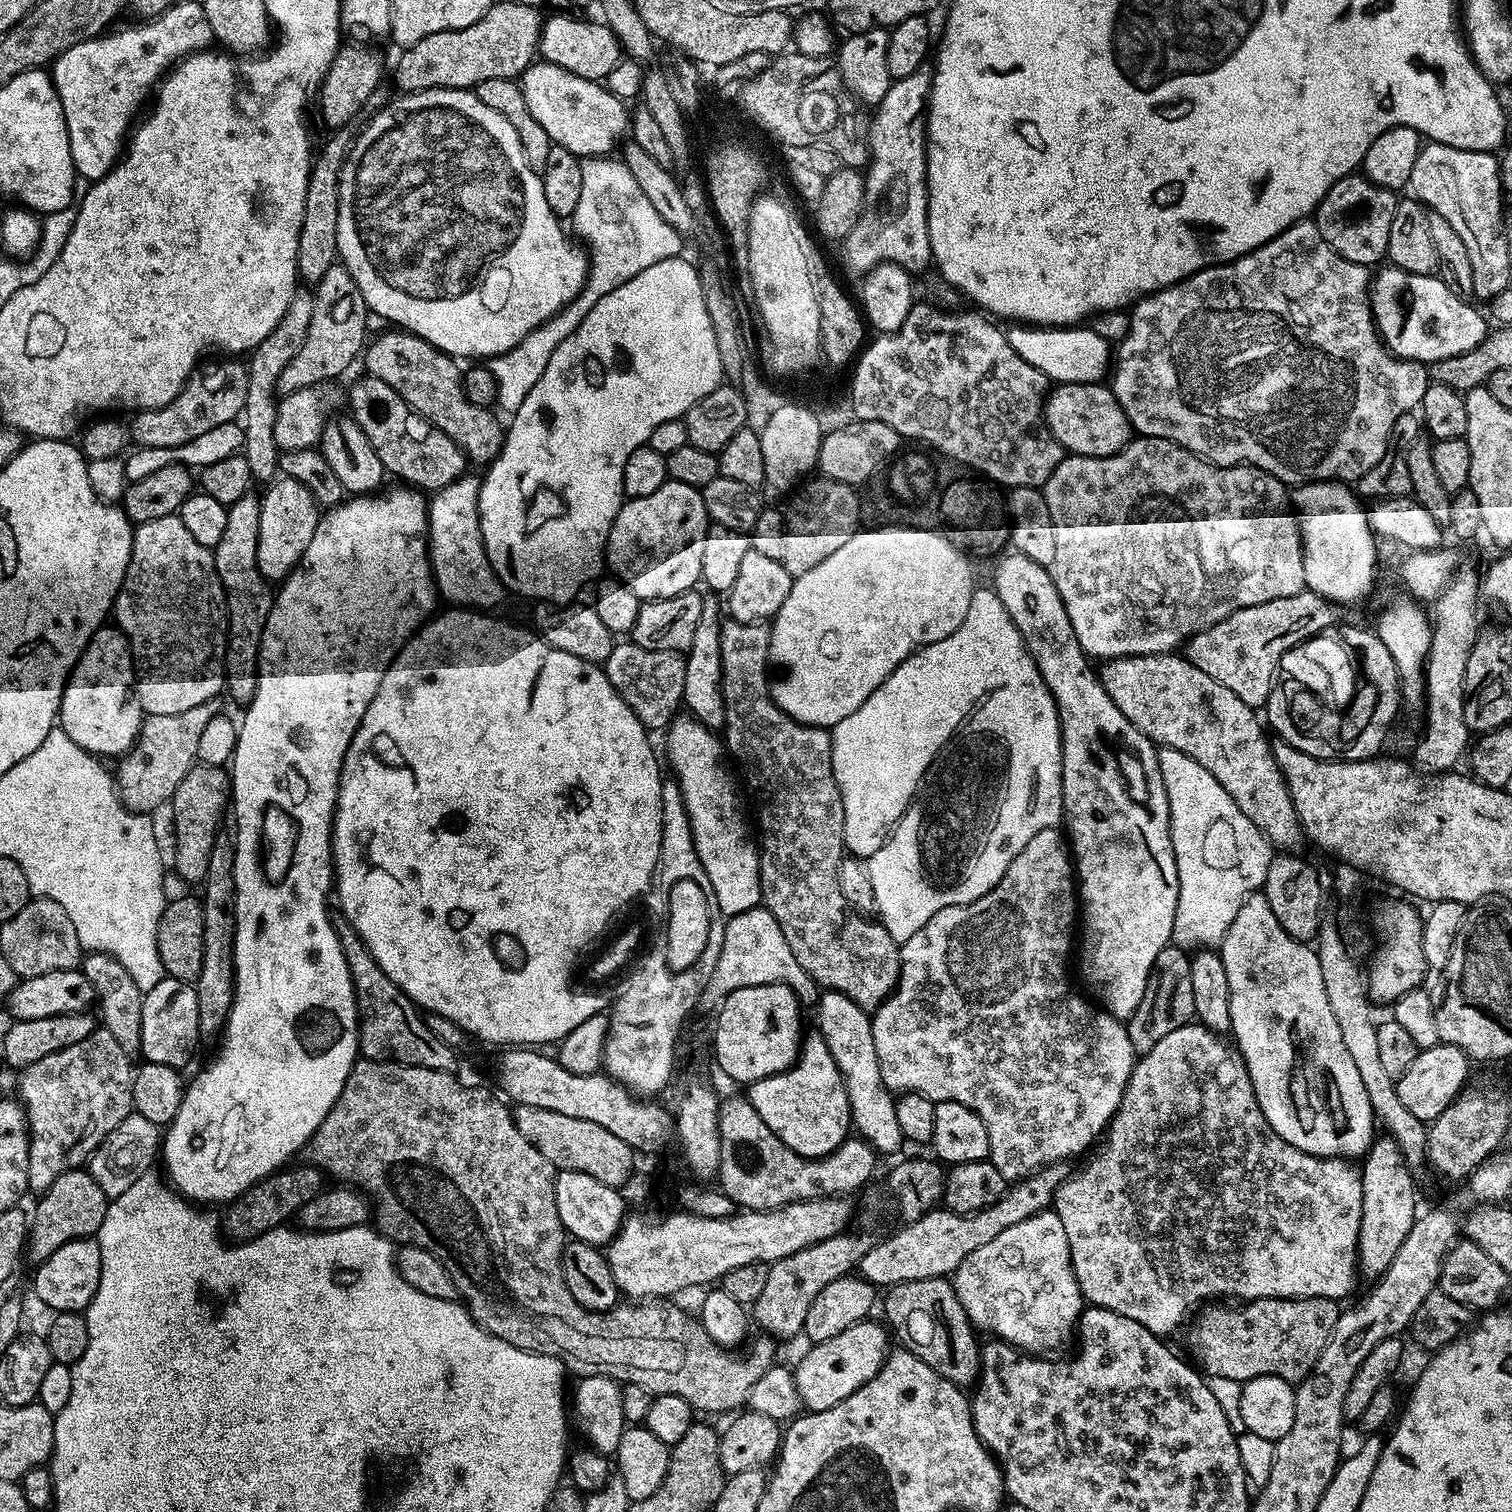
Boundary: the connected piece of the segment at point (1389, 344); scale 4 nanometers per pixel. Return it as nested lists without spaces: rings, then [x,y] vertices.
[[[1381,267],[1381,272],[1377,276],[1375,273],[1370,280],[1372,319],[1376,321],[1376,330],[1384,342],[1384,347],[1393,356],[1401,360],[1417,360],[1419,364],[1431,366],[1442,358],[1454,358],[1454,354],[1466,354],[1466,350],[1474,350],[1474,346],[1478,346],[1487,338],[1490,324],[1480,317],[1480,312],[1474,305],[1468,304],[1472,302],[1452,293],[1439,276],[1410,274],[1401,268],[1384,267]]]

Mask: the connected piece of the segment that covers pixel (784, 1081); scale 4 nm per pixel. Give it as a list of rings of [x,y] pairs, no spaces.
[[[812,1030],[809,1036],[807,1033],[803,1037],[800,1054],[796,1057],[796,1062],[791,1068],[787,1068],[785,1072],[755,1080],[752,1084],[747,1085],[746,1095],[748,1101],[754,1106],[754,1110],[758,1110],[758,1118],[762,1118],[762,1122],[766,1122],[766,1126],[770,1126],[770,1130],[774,1130],[774,1134],[778,1134],[781,1142],[796,1151],[799,1156],[809,1158],[828,1156],[831,1152],[839,1150],[844,1140],[849,1139],[853,1123],[846,1086],[826,1042],[820,1037],[819,1031]]]

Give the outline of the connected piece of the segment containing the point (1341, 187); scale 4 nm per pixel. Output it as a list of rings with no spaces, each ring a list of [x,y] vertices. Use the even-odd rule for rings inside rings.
[[[1363,174],[1343,176],[1330,186],[1316,207],[1314,219],[1322,238],[1338,255],[1355,264],[1376,266],[1388,255],[1390,221],[1394,219],[1397,199],[1393,189],[1371,184]]]

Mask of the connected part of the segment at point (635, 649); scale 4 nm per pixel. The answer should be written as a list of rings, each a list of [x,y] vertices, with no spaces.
[[[631,642],[613,643],[610,658],[602,665],[610,686],[634,710],[649,733],[663,733],[668,725],[676,719],[684,702],[686,686],[686,659],[681,653],[670,650],[642,650],[642,646]]]

